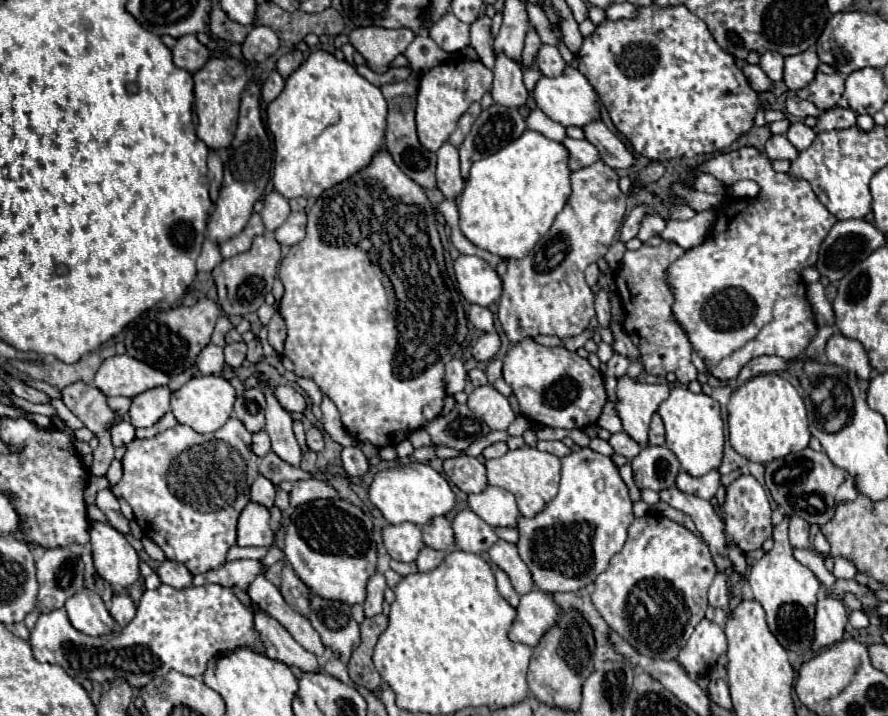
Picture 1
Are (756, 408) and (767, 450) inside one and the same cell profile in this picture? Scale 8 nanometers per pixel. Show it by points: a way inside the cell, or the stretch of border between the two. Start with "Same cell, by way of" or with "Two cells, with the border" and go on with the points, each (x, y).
Same cell, by way of (753, 431)

